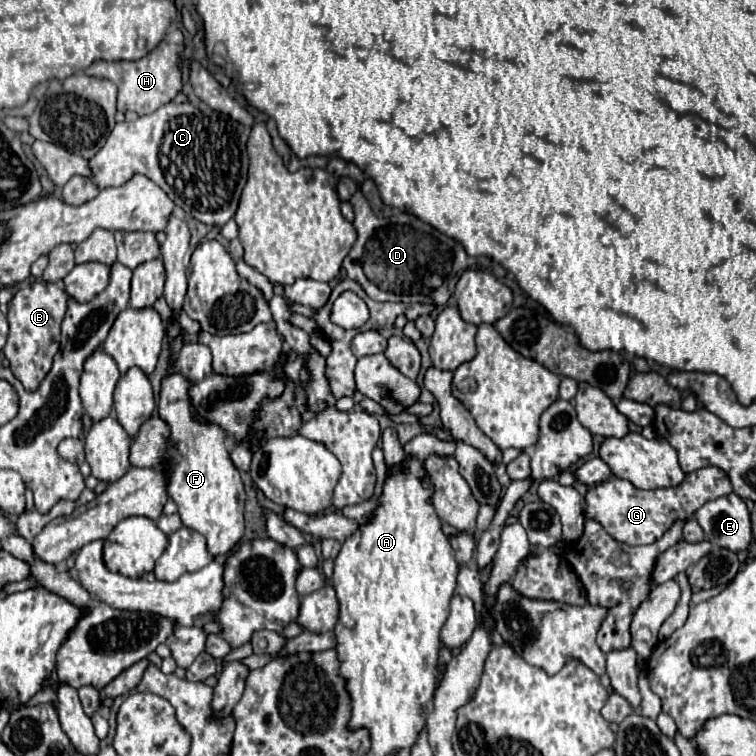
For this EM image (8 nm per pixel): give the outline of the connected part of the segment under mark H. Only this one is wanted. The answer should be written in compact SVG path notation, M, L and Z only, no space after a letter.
M170 29L164 39L142 59L138 61L94 61L86 75L106 77L118 85L118 111L136 111L138 115L154 113L158 107L170 103L182 91L182 77L178 69L178 55L182 51L182 33L178 29Z

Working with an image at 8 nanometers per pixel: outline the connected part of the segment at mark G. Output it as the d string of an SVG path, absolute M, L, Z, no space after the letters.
M702 467L694 473L686 473L684 481L674 489L636 489L626 479L608 479L600 485L594 485L586 493L586 517L596 519L602 523L602 527L616 539L628 545L648 545L660 539L674 521L678 519L690 519L696 509L700 509L704 503L724 497L732 493L730 479L726 473L718 467Z

